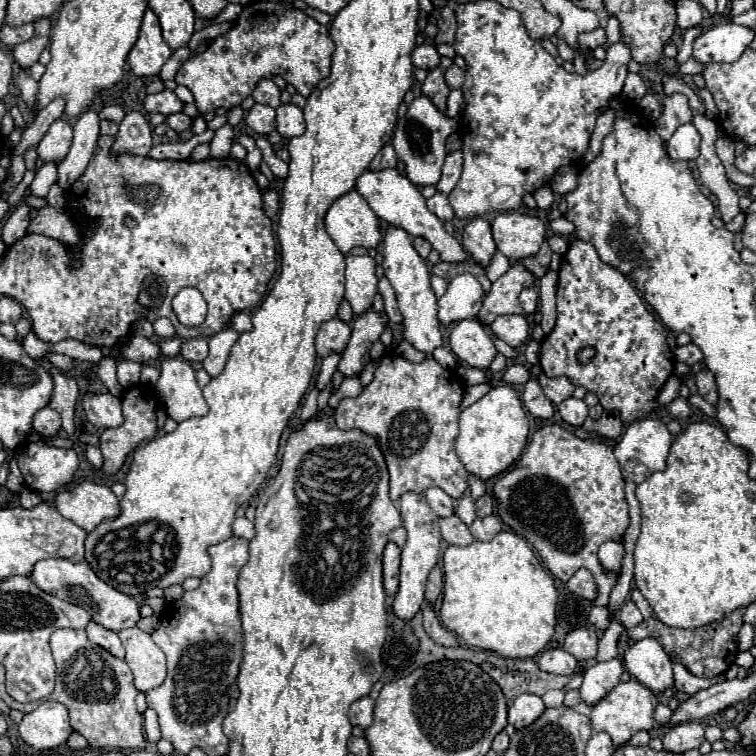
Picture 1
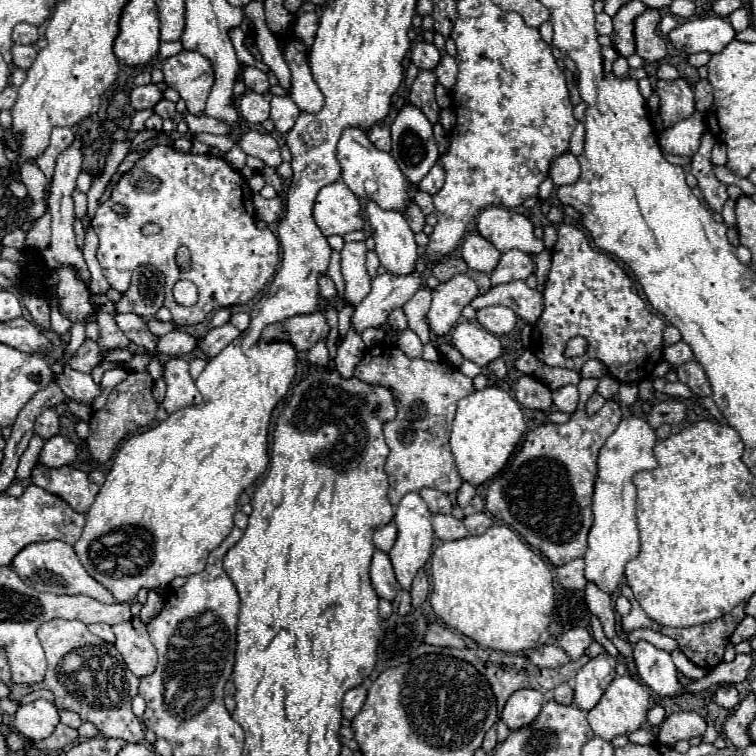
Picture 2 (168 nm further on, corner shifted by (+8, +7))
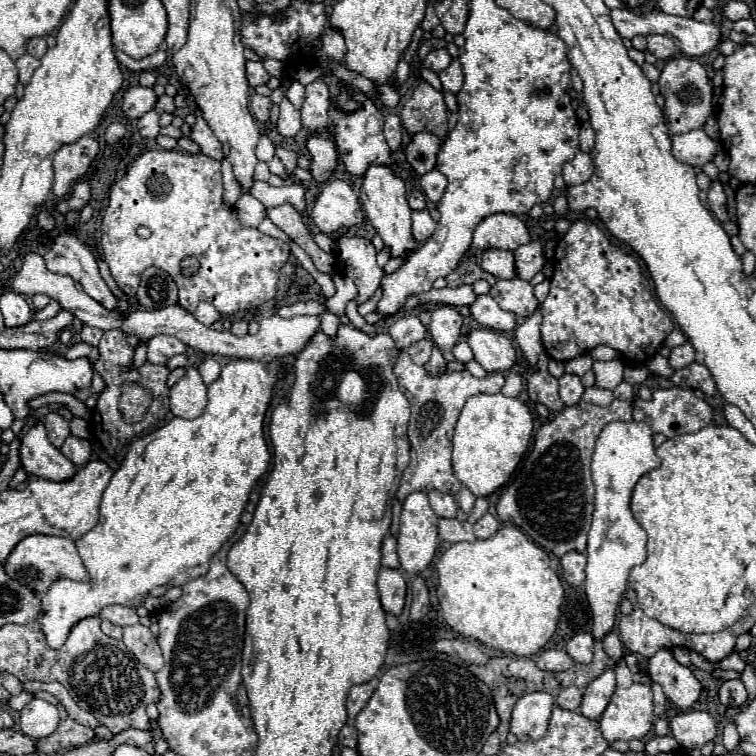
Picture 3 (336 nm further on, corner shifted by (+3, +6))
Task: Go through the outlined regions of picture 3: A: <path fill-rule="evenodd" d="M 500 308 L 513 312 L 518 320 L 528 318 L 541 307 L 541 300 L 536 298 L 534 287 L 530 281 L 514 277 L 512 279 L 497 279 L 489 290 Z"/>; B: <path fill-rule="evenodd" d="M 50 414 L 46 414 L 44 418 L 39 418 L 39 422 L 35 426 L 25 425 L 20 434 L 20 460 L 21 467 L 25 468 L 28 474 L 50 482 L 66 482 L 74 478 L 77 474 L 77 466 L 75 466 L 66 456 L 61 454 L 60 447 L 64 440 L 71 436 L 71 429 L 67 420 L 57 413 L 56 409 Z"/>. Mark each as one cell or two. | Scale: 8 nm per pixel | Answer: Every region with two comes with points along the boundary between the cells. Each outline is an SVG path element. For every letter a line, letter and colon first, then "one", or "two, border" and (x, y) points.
A: one
B: two, border (39, 420), (43, 425), (47, 439), (58, 448)

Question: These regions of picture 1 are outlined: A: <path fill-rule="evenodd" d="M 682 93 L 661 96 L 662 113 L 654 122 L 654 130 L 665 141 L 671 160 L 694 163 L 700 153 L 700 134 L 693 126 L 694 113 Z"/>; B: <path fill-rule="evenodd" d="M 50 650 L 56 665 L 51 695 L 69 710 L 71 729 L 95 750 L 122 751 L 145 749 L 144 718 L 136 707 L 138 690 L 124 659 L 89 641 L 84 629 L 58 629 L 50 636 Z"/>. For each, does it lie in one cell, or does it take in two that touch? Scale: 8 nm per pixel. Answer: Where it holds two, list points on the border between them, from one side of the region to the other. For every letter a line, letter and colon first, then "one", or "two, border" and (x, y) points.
A: two, border (691, 123), (683, 123), (666, 141)
B: one

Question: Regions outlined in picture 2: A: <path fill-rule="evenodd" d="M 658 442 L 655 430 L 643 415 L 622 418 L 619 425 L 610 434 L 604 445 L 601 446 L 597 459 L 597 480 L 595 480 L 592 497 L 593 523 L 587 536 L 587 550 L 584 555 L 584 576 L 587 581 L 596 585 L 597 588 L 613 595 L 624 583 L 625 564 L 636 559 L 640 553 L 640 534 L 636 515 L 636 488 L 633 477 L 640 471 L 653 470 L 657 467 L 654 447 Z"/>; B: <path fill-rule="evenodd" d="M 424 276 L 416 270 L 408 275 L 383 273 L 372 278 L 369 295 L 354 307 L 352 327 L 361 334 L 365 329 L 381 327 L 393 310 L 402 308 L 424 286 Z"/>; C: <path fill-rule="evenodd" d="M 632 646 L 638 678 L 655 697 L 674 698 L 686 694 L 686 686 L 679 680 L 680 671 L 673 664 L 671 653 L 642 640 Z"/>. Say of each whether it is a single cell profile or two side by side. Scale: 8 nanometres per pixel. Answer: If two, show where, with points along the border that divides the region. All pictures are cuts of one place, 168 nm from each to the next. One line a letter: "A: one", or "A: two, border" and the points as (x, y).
A: one
B: one
C: one

